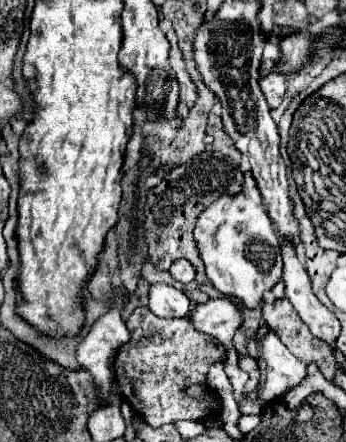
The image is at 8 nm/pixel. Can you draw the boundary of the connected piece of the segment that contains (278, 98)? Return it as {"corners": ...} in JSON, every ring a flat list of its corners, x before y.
{"corners":[[270,72,260,80,262,92,270,108,278,108,286,96,286,76,280,72]]}

